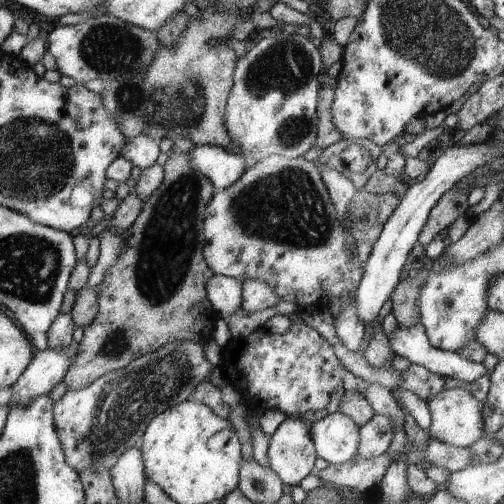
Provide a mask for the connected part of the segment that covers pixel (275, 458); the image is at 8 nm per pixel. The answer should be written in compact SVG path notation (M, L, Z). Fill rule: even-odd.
M287 417L277 431L269 437L267 465L280 477L284 484L292 487L300 485L300 480L315 472L314 462L318 457L315 443L311 439L311 428L302 420Z

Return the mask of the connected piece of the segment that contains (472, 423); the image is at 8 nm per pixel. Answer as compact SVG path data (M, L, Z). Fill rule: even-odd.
M444 389L438 392L432 400L429 400L427 405L430 411L431 424L426 430L432 439L439 440L447 445L468 448L484 436L483 416L481 415L482 403L467 390Z

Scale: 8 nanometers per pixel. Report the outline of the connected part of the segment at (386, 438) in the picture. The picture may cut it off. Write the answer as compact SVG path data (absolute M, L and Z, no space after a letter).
M374 415L366 424L359 427L358 459L369 459L387 452L393 437L393 422L391 418Z

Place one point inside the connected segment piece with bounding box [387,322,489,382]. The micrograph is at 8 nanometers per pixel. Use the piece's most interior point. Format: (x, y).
(412, 343)

